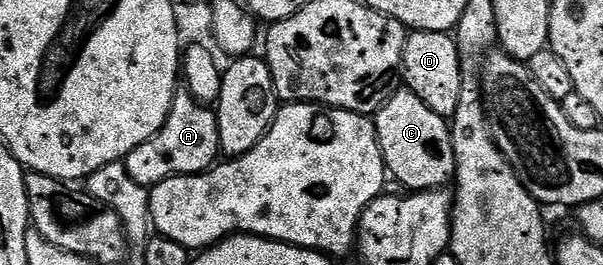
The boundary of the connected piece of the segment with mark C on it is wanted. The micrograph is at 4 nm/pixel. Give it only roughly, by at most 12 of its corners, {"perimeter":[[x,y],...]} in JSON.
{"perimeter":[[398,89],[375,122],[385,170],[410,192],[454,182],[450,124]]}

